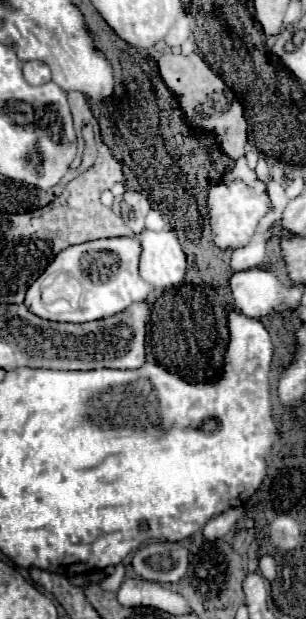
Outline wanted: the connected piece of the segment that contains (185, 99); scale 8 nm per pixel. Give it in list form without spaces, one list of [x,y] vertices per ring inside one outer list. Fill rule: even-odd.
[[[163,54],[159,58],[159,72],[165,80],[167,88],[177,96],[179,106],[185,112],[185,122],[191,128],[205,128],[217,134],[221,150],[233,160],[243,156],[247,144],[247,118],[243,104],[235,98],[233,90],[209,68],[209,64],[199,56],[179,56],[179,54]]]

